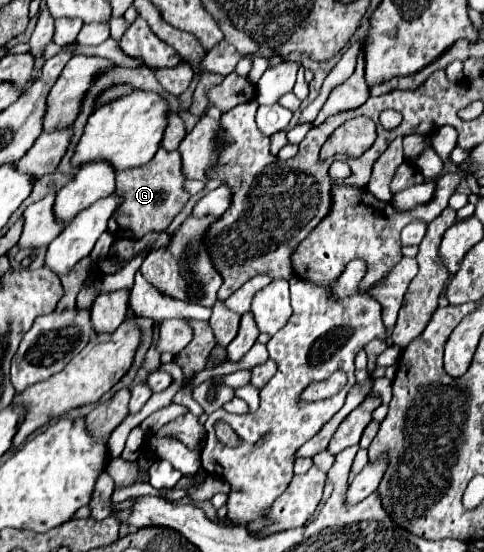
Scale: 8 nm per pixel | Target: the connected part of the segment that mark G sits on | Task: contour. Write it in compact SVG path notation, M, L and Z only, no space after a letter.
M161 146L147 166L119 172L115 196L123 198L123 202L119 204L119 210L115 210L109 222L109 234L113 238L141 238L147 232L165 230L189 202L189 194L183 190L181 154L177 150L167 152Z

